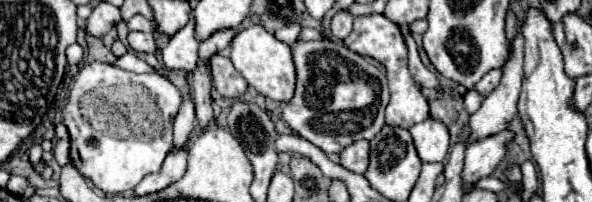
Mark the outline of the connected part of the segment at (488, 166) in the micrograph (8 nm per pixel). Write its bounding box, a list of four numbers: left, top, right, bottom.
[463,132,511,184]

